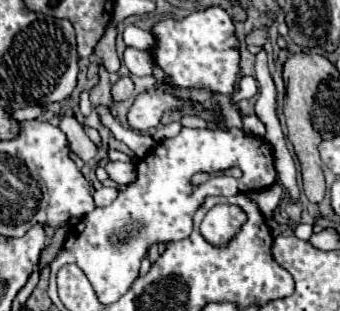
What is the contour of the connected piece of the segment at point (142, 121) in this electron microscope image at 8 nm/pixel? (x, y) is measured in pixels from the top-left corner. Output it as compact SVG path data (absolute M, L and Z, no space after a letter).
M156 89L152 93L142 93L134 99L128 111L128 125L138 131L156 127L164 111L180 105L182 105L182 99L174 97L172 93L164 93L162 89Z

